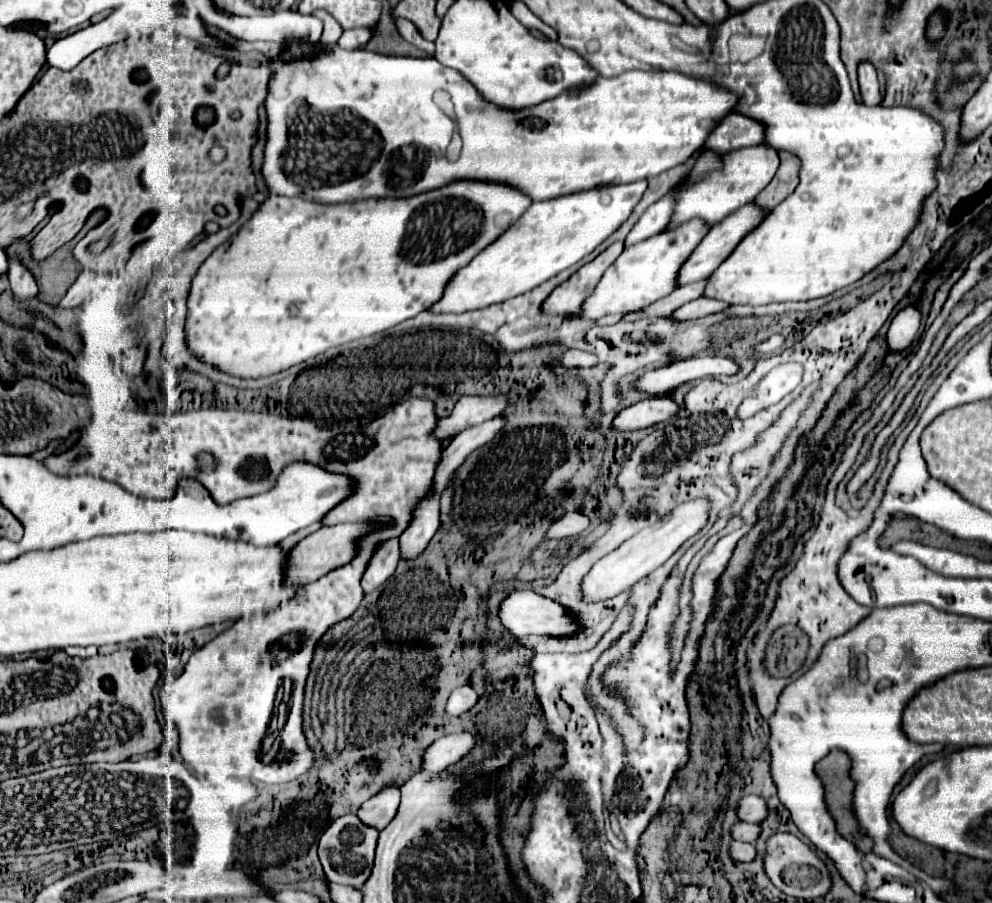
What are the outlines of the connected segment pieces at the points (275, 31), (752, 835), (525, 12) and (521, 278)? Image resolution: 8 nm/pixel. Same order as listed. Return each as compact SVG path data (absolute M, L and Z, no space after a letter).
M214 6L212 8L196 8L198 16L206 22L206 24L212 24L220 30L224 30L228 36L232 38L240 38L240 40L272 40L272 42L280 42L280 40L308 40L308 42L318 42L320 36L322 36L322 20L314 18L314 16L304 16L300 12L294 12L294 10L282 10L282 12L276 12L272 16L260 16L260 18L242 18L242 16L230 16L226 12L220 12L216 10Z
M738 822L732 826L732 836L734 840L740 842L756 842L760 838L760 824L748 824L748 822Z
M514 2L514 4L510 4L510 6L512 6L512 14L516 16L516 20L520 20L528 30L536 28L536 30L540 30L546 38L550 38L550 40L558 40L558 34L556 34L550 26L546 26L540 18L536 18L536 16L528 10L528 6L524 6L522 2Z
M638 180L534 202L524 212L520 222L514 222L508 228L508 234L502 234L494 246L482 250L482 254L478 254L464 270L460 270L460 274L456 274L456 278L452 278L444 298L432 308L432 312L478 310L540 286L562 270L580 262L610 234L614 234L628 220L646 188L648 182Z

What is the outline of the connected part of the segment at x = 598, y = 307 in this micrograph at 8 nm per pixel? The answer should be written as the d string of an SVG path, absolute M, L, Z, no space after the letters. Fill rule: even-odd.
M692 218L672 230L664 230L638 244L626 246L624 252L618 256L618 260L606 270L604 278L598 282L588 302L584 302L582 316L598 320L606 314L636 312L672 294L678 288L678 276L680 276L682 264L692 256L692 252L708 234L708 230L710 226L704 220Z

